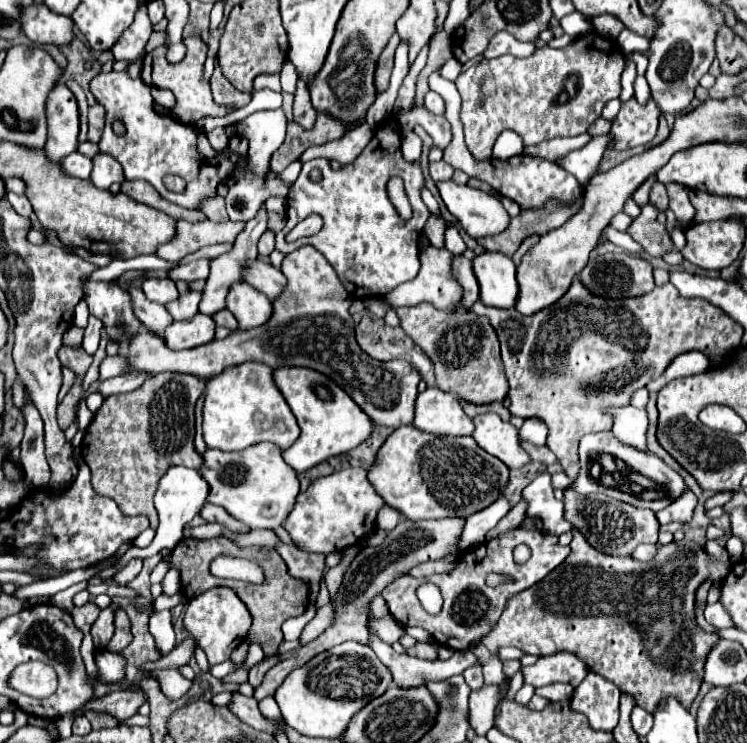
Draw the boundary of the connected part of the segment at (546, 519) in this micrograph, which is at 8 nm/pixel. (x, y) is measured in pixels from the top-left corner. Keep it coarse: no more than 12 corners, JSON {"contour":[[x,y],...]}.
{"contour":[[537,475],[525,489],[527,517],[543,521],[545,531],[563,535],[563,501],[553,497],[551,475]]}

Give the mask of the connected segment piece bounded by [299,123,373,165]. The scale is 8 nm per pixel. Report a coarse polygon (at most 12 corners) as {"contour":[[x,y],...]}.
{"contour":[[367,123],[341,139],[309,147],[299,161],[315,157],[349,165],[373,137]]}

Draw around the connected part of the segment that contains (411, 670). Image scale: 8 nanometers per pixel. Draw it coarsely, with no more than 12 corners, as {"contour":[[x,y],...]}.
{"contour":[[373,631],[369,645],[399,687],[421,687],[481,665],[471,651],[447,661],[397,655]]}

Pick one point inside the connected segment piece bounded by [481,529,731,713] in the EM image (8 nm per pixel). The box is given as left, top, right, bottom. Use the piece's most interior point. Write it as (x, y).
(646, 641)

